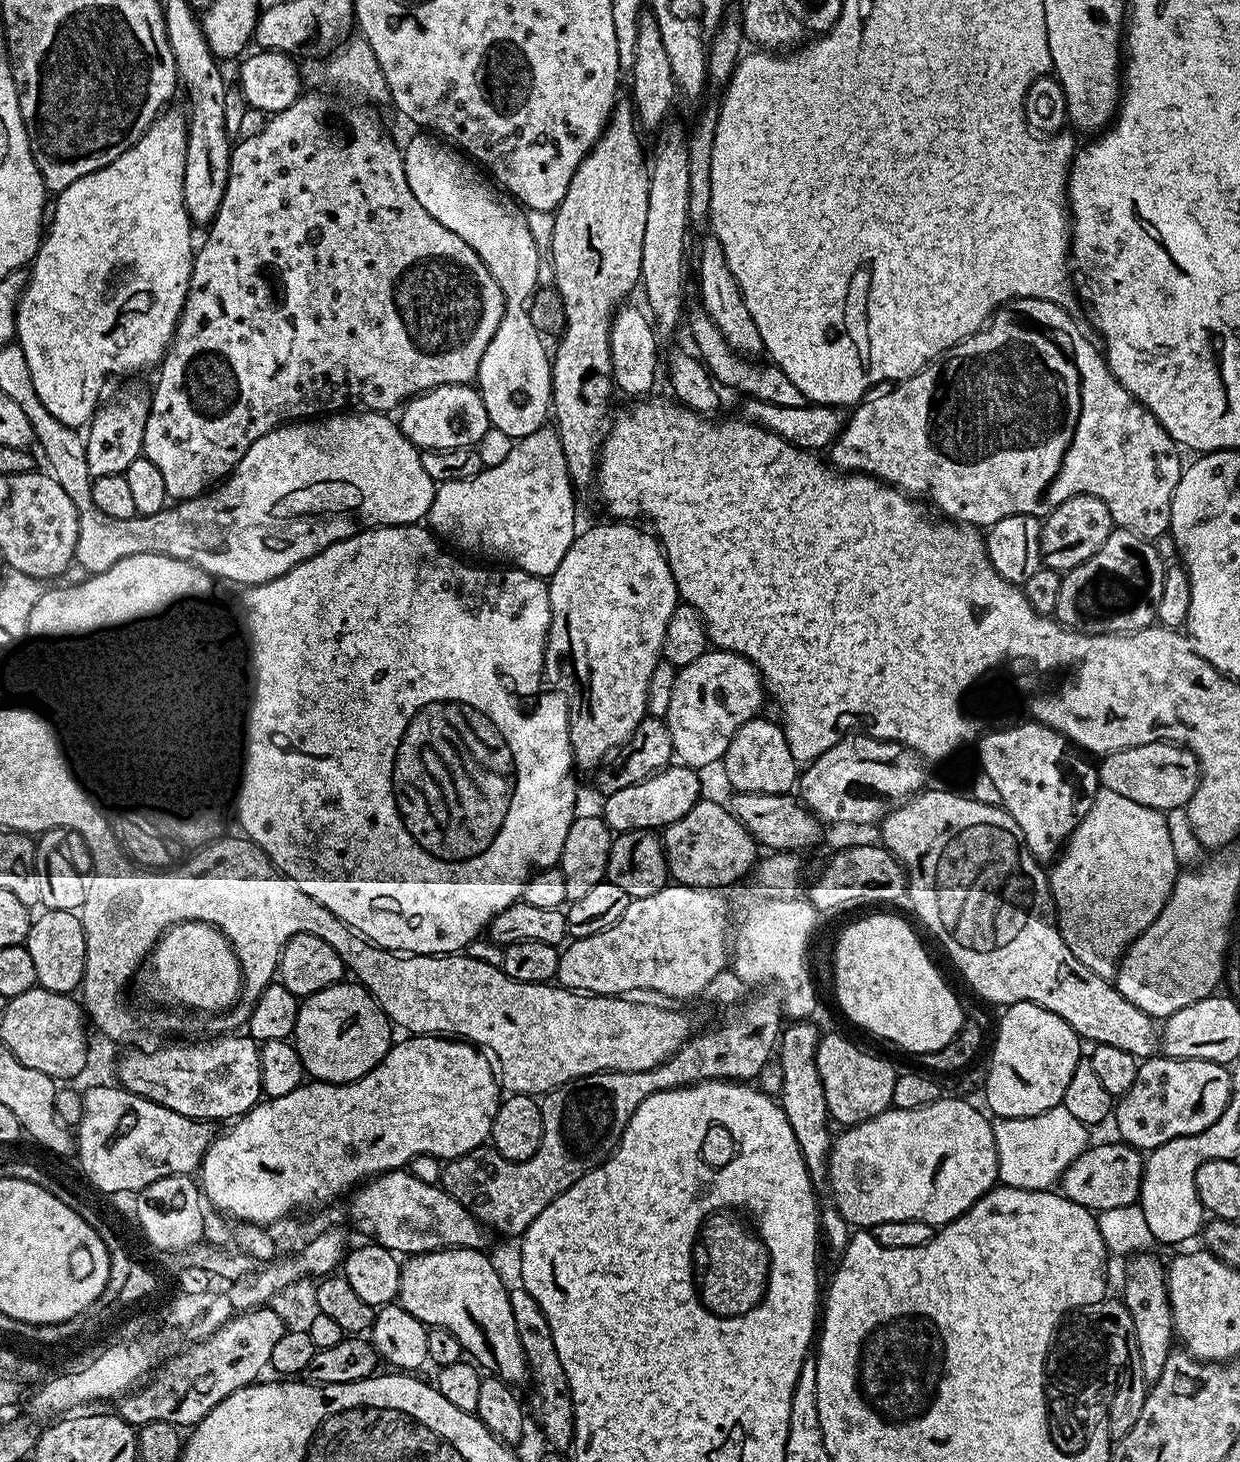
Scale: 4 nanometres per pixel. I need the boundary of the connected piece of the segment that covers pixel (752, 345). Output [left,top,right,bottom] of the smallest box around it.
[696,234,765,358]

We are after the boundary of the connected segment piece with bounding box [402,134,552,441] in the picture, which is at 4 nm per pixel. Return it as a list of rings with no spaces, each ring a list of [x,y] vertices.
[[[420,135],[424,136],[414,137],[402,148],[406,182],[410,190],[414,190],[414,198],[418,198],[419,204],[426,209],[426,214],[430,214],[430,218],[442,222],[446,230],[454,230],[454,234],[458,234],[458,238],[462,238],[466,246],[476,251],[478,258],[482,258],[486,270],[494,274],[494,282],[498,282],[504,295],[502,322],[498,322],[498,330],[494,338],[490,338],[486,354],[482,354],[475,383],[486,406],[489,425],[510,436],[513,441],[518,441],[526,434],[534,434],[534,430],[545,427],[547,420],[544,419],[549,419],[552,407],[550,348],[549,345],[548,348],[544,345],[545,337],[534,326],[526,307],[526,302],[531,301],[536,295],[538,285],[541,283],[540,248],[536,245],[536,236],[532,233],[527,218],[524,217],[525,209],[513,197],[497,187],[471,159],[465,158],[455,147],[441,142],[435,135]]]

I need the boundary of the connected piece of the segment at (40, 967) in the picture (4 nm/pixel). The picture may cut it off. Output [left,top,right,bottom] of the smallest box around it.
[26,908,86,993]

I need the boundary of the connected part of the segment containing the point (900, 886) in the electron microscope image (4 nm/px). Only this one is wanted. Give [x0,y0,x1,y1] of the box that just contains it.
[806,843,908,914]

